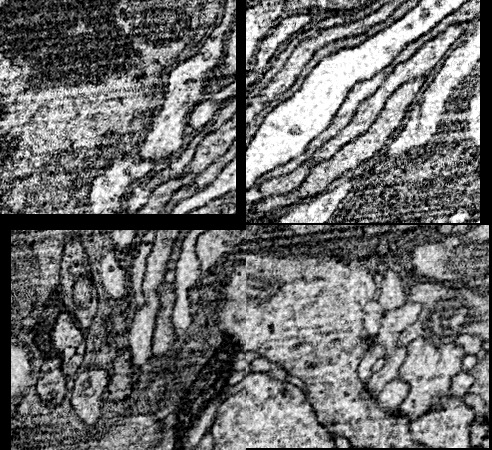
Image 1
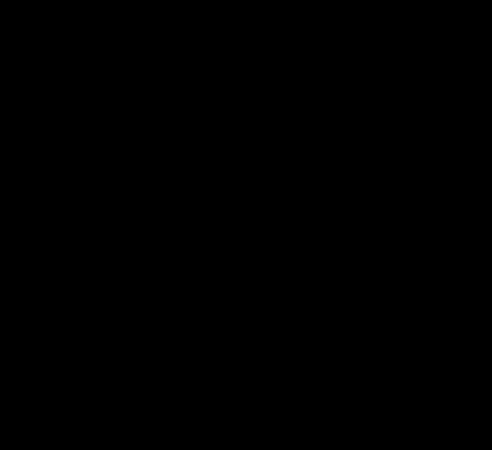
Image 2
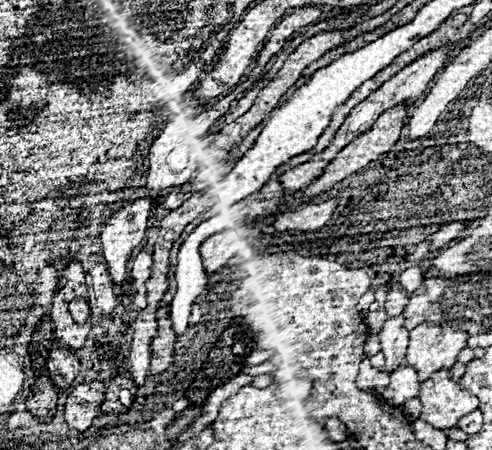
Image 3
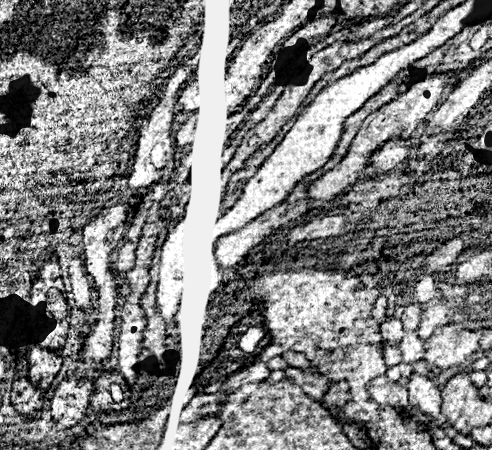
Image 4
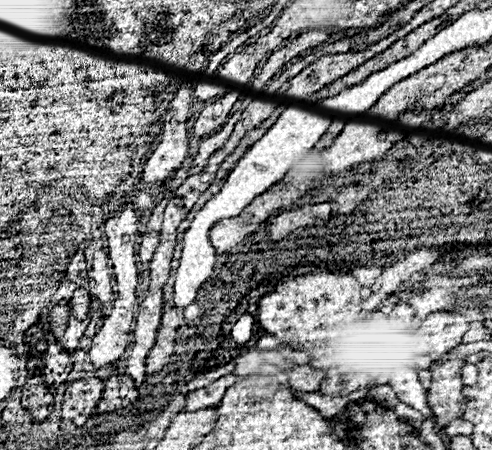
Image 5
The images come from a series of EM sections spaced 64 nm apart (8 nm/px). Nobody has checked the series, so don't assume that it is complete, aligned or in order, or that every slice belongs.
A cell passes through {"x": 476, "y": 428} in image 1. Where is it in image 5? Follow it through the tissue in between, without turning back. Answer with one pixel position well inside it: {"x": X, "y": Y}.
{"x": 462, "y": 428}

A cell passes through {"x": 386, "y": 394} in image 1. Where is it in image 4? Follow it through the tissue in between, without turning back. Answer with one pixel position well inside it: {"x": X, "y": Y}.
{"x": 425, "y": 397}

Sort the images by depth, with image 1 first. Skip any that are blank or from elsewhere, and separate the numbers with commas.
1, 3, 4, 5

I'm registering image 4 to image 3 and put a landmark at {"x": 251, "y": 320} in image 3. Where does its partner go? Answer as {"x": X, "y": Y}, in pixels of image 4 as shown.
{"x": 257, "y": 316}

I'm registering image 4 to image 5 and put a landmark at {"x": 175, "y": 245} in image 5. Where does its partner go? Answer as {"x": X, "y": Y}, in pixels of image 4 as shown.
{"x": 157, "y": 256}

